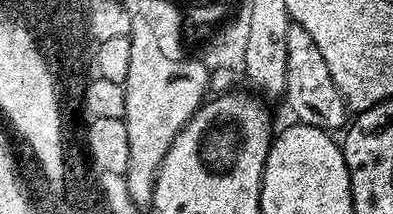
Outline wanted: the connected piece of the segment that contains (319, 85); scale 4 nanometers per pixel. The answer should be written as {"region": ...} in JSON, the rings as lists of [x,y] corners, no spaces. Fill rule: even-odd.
{"region":[[[297,23],[290,25],[290,33],[286,36],[286,85],[282,99],[288,102],[293,115],[291,118],[297,123],[305,123],[329,133],[339,132],[345,126],[344,98],[330,77],[326,61],[322,61],[318,45],[311,39],[310,33],[306,33],[306,29]]]}

